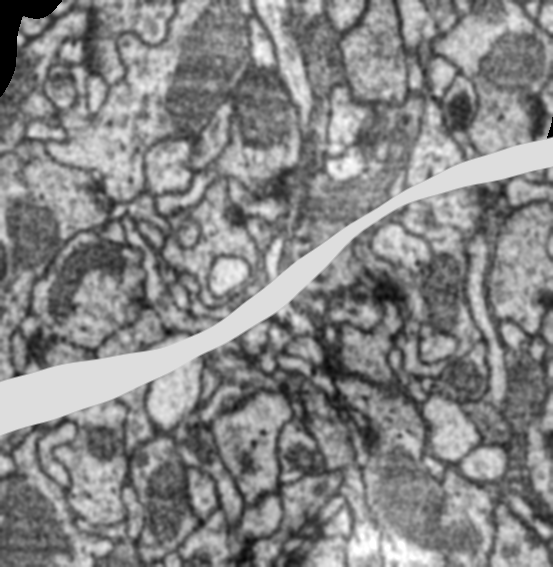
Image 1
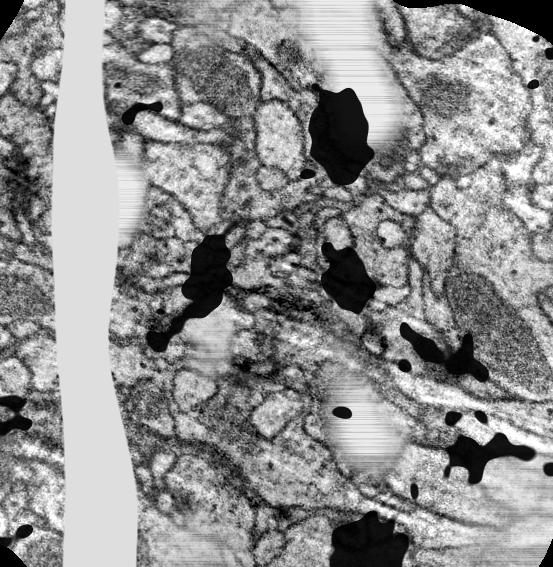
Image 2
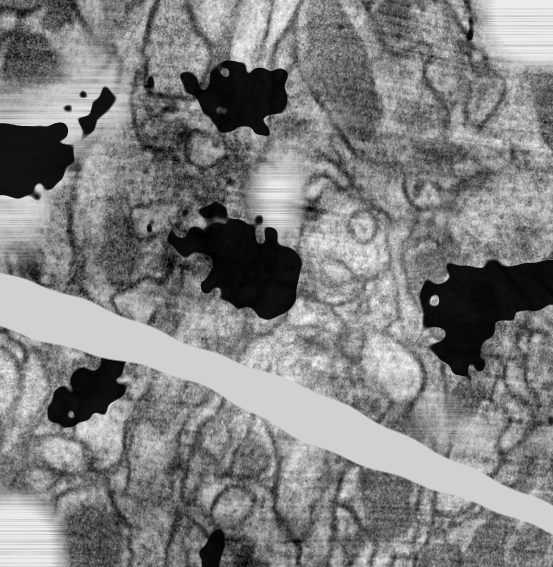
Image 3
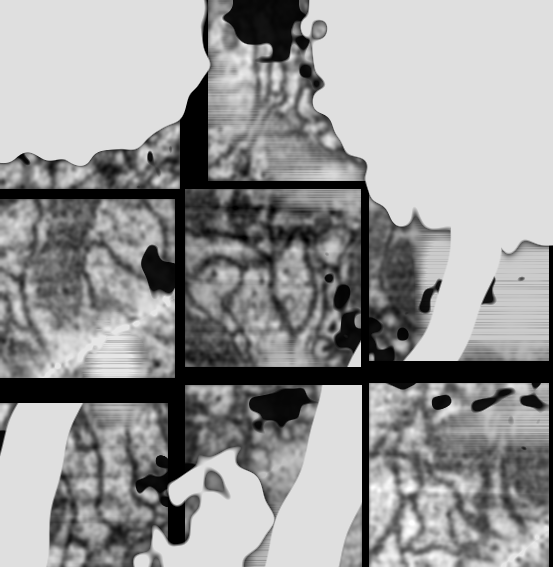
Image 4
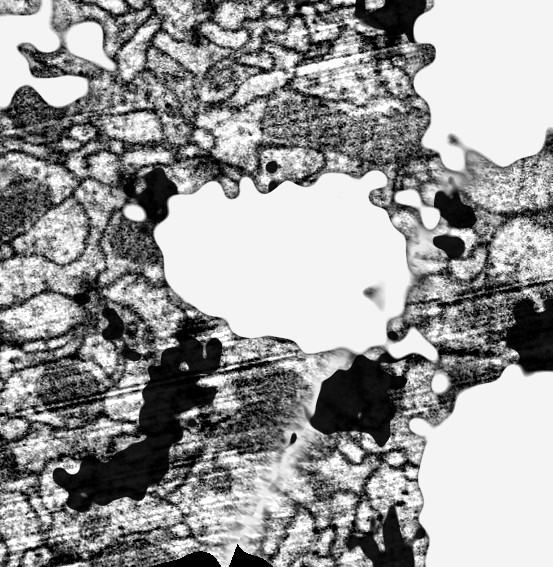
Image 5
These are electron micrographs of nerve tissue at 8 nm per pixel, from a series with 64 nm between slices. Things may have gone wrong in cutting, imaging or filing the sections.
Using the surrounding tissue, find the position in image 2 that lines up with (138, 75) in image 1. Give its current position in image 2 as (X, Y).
(524, 267)

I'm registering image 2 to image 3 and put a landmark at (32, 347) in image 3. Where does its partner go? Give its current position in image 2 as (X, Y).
(154, 464)

